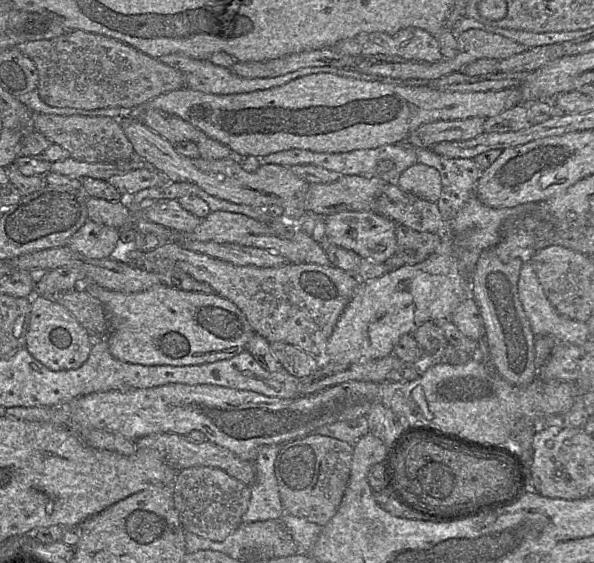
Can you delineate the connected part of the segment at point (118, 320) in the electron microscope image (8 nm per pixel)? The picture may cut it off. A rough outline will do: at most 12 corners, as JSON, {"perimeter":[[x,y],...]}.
{"perimeter":[[94,282],[126,363],[230,359],[255,334],[215,292]]}

